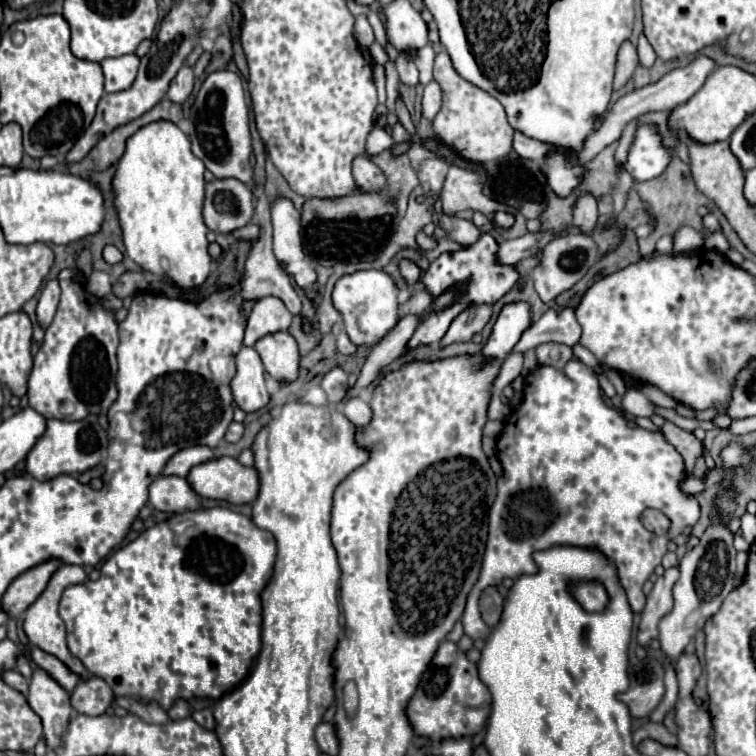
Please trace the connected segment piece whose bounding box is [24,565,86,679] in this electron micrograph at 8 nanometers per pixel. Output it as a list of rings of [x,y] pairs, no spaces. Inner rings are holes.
[[[60,565],[60,567],[54,571],[54,575],[50,577],[50,581],[48,581],[44,593],[26,609],[26,615],[24,615],[24,633],[26,633],[26,637],[30,639],[30,643],[36,645],[36,647],[40,647],[40,649],[46,651],[46,653],[58,657],[60,661],[64,661],[64,663],[70,667],[70,671],[82,675],[82,679],[86,679],[86,671],[84,671],[84,665],[70,653],[70,649],[68,649],[68,645],[66,645],[66,629],[64,629],[64,621],[62,621],[60,615],[58,615],[58,603],[60,603],[62,591],[64,591],[66,587],[78,585],[78,583],[84,583],[84,581],[86,581],[86,571],[84,571],[84,567],[80,567],[80,565]]]

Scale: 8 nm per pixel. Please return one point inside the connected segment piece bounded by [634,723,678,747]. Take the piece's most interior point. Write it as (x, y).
(658, 732)

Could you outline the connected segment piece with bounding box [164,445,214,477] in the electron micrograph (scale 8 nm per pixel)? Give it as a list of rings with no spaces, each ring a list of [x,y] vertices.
[[[194,445],[194,447],[186,447],[182,451],[178,451],[164,467],[164,475],[178,475],[178,477],[186,477],[188,471],[194,465],[206,463],[214,459],[214,451],[210,447],[204,445]]]

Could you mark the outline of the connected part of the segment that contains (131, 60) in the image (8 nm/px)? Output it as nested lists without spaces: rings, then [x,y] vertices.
[[[122,55],[122,57],[114,57],[114,59],[104,59],[100,63],[104,69],[104,77],[106,77],[104,89],[108,93],[128,89],[136,79],[138,63],[140,63],[140,59],[136,55]]]

